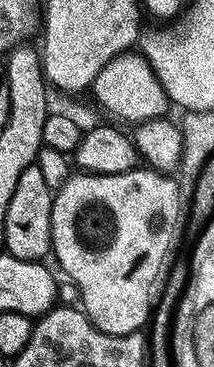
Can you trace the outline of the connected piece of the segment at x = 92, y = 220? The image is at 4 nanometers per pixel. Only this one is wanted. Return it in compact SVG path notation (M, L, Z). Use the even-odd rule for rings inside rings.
M150 169L112 175L71 173L54 192L51 214L53 259L75 282L79 290L78 302L97 329L110 335L128 335L143 331L148 326L163 295L171 264L180 250L179 234L185 231L185 217L180 210L178 193L179 184L170 174Z

